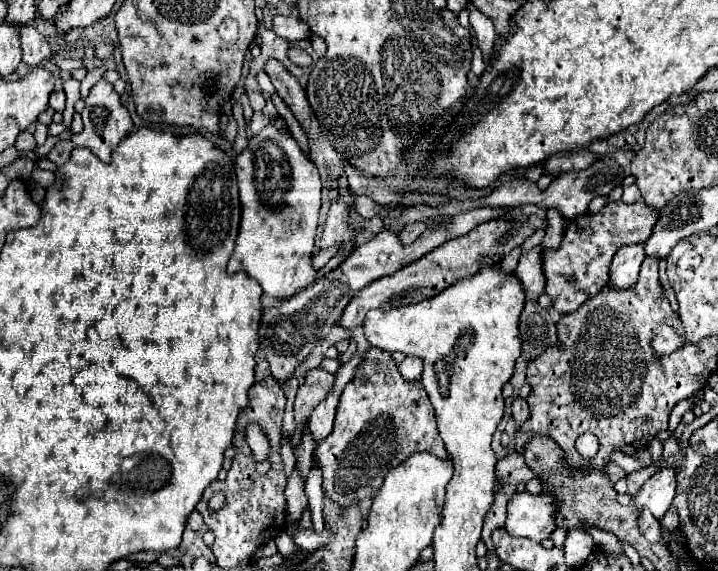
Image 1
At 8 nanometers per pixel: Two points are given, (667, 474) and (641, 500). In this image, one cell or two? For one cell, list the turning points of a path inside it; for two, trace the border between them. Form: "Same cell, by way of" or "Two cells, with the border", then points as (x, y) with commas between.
Same cell, by way of (644, 496)

